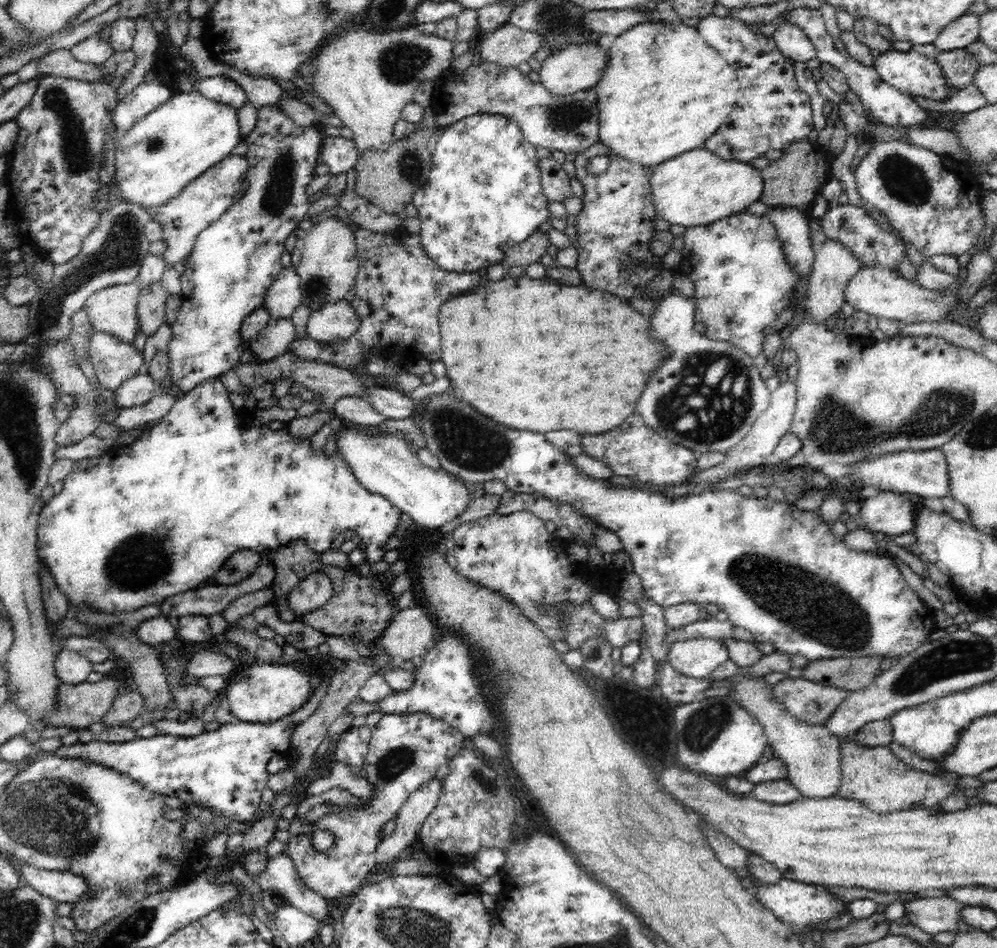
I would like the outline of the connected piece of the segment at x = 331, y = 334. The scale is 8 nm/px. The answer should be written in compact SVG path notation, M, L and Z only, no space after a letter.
M342 300L311 311L306 331L315 341L341 342L356 331L358 323L356 312Z

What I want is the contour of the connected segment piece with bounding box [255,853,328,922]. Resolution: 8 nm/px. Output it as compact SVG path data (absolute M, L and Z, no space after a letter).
M277 853L268 858L268 864L264 872L255 876L262 890L274 890L286 898L286 903L295 906L298 910L304 911L308 916L322 922L328 916L328 901L316 892L312 892L305 884L299 882L295 871L294 861L284 853Z

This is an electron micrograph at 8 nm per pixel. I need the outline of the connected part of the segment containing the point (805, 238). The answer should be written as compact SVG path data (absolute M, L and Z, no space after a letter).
M780 206L769 208L767 217L774 223L778 239L783 243L784 255L794 265L798 280L813 269L814 248L809 235L809 212Z

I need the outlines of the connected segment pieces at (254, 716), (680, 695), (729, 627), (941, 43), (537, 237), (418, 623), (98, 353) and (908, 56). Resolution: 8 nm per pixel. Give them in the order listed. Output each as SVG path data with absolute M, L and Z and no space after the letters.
M278 664L248 665L248 668L234 672L228 679L225 704L230 709L234 721L246 723L274 723L302 708L310 698L318 677L312 668L295 668Z
M668 661L659 668L658 683L662 695L679 704L697 700L713 686L710 678L684 677Z
M711 619L697 620L691 622L688 626L681 626L670 629L666 632L666 641L669 646L684 640L693 638L711 638L719 640L720 638L733 638L734 623L730 619L720 620Z
M966 13L942 29L933 42L937 52L964 49L979 38L979 16Z
M536 231L527 239L519 244L508 246L505 251L501 264L505 268L512 266L527 267L534 262L539 262L542 254L546 253L546 248L550 245L548 234Z
M413 604L412 607L400 609L392 622L380 635L376 646L382 645L384 653L392 659L411 661L416 656L425 654L425 647L438 632L434 618L422 604Z
M92 330L92 334L89 336L89 354L99 384L112 391L115 391L124 380L128 380L148 368L148 364L144 364L143 352L138 351L133 344L120 342L115 336L97 330Z
M892 49L891 51L880 53L874 59L873 66L880 75L880 78L887 82L889 85L894 86L900 90L901 93L906 93L911 96L924 96L930 100L944 100L950 98L952 92L946 90L948 79L940 67L940 62L936 55L920 54L916 51L898 51Z

